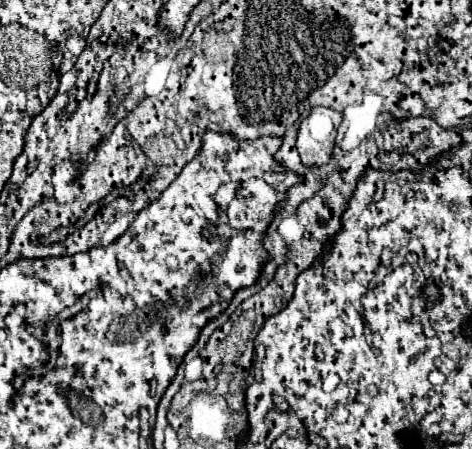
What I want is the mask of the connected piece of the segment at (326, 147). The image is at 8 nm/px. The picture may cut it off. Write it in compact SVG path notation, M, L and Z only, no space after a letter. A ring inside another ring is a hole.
M312 108L310 116L300 122L296 148L304 166L322 168L328 164L340 122L342 112L332 108Z

